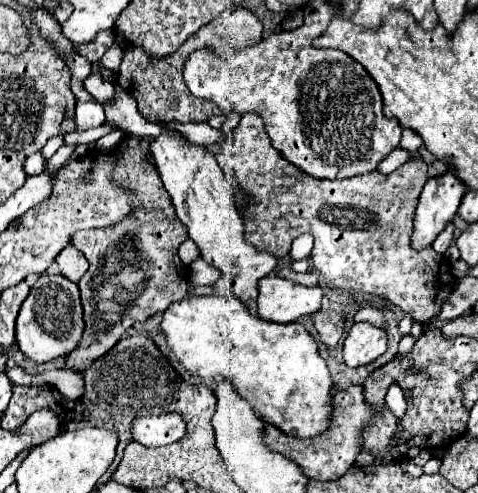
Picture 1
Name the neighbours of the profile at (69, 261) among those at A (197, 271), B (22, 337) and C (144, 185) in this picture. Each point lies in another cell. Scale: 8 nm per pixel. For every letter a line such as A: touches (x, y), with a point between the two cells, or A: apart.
A: apart
B: touches (68, 278)
C: touches (84, 257)

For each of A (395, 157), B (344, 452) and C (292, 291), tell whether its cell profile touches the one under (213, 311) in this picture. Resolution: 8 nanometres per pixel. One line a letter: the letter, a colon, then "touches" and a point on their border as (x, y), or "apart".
A: apart
B: touches (313, 435)
C: touches (272, 321)

